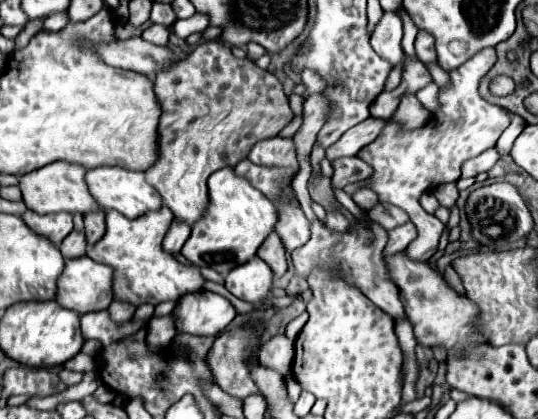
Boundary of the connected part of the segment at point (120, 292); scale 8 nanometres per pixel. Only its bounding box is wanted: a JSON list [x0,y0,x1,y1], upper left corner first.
[87,206,205,306]

